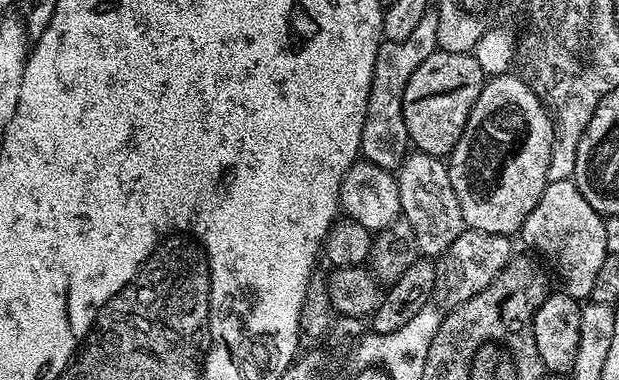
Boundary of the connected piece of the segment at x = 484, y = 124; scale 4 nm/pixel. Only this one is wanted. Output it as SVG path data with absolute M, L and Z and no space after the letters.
M512 72L489 77L466 120L466 128L458 144L446 162L465 227L509 236L515 235L515 230L516 233L523 231L526 216L534 212L534 204L538 204L549 184L546 168L550 168L551 143L552 120L540 103L540 97L528 87L527 82Z

